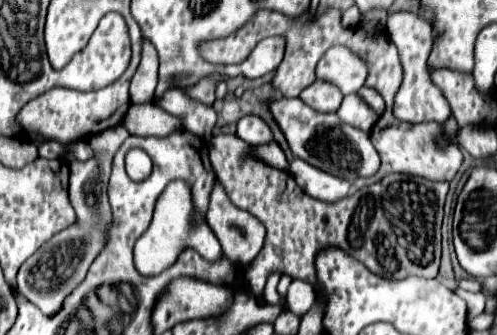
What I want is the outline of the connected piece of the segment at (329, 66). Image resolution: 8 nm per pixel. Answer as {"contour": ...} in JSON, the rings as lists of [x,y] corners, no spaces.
{"contour":[[[331,47],[317,63],[317,79],[335,85],[343,95],[357,93],[367,77],[367,67],[359,55],[347,47]]]}

